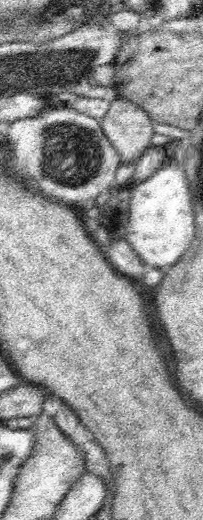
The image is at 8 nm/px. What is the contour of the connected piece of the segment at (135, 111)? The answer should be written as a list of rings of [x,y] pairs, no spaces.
[[[117,97],[113,100],[109,105],[109,110],[100,122],[104,135],[118,152],[121,164],[135,162],[143,154],[143,151],[152,145],[150,139],[155,133],[153,121],[147,111],[127,99]]]

